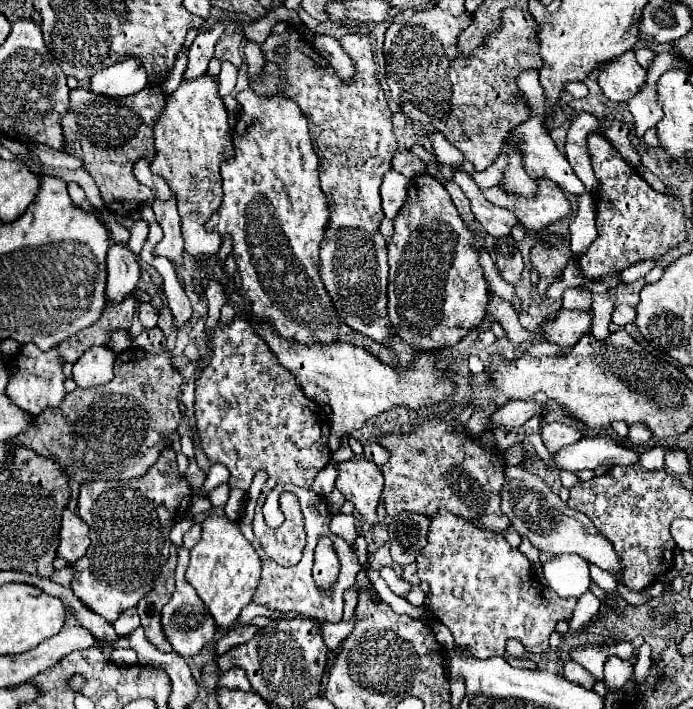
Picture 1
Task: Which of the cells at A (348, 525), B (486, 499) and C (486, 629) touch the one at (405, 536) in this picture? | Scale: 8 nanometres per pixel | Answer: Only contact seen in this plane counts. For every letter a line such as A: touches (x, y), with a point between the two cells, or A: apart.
A: apart
B: touches (412, 511)
C: touches (426, 538)

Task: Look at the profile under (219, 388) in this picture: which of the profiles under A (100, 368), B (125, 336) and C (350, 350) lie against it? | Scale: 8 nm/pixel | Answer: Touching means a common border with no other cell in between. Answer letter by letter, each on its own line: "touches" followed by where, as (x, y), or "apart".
A: apart
B: apart
C: touches (283, 364)

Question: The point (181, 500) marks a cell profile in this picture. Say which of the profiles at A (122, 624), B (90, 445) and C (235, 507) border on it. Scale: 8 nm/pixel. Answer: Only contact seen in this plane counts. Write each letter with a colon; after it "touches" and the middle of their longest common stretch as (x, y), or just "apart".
A: touches (122, 613)
B: touches (129, 478)
C: apart

